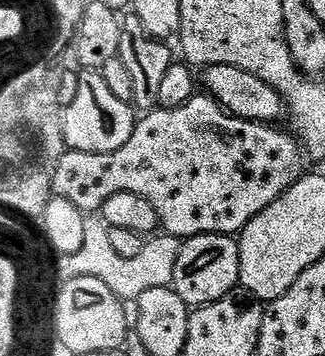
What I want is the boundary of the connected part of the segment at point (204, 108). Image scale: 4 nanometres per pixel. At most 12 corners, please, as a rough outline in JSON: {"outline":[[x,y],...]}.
{"outline":[[210,95],[113,153],[64,150],[84,213],[121,191],[166,234],[238,236],[305,174],[290,130]]}

